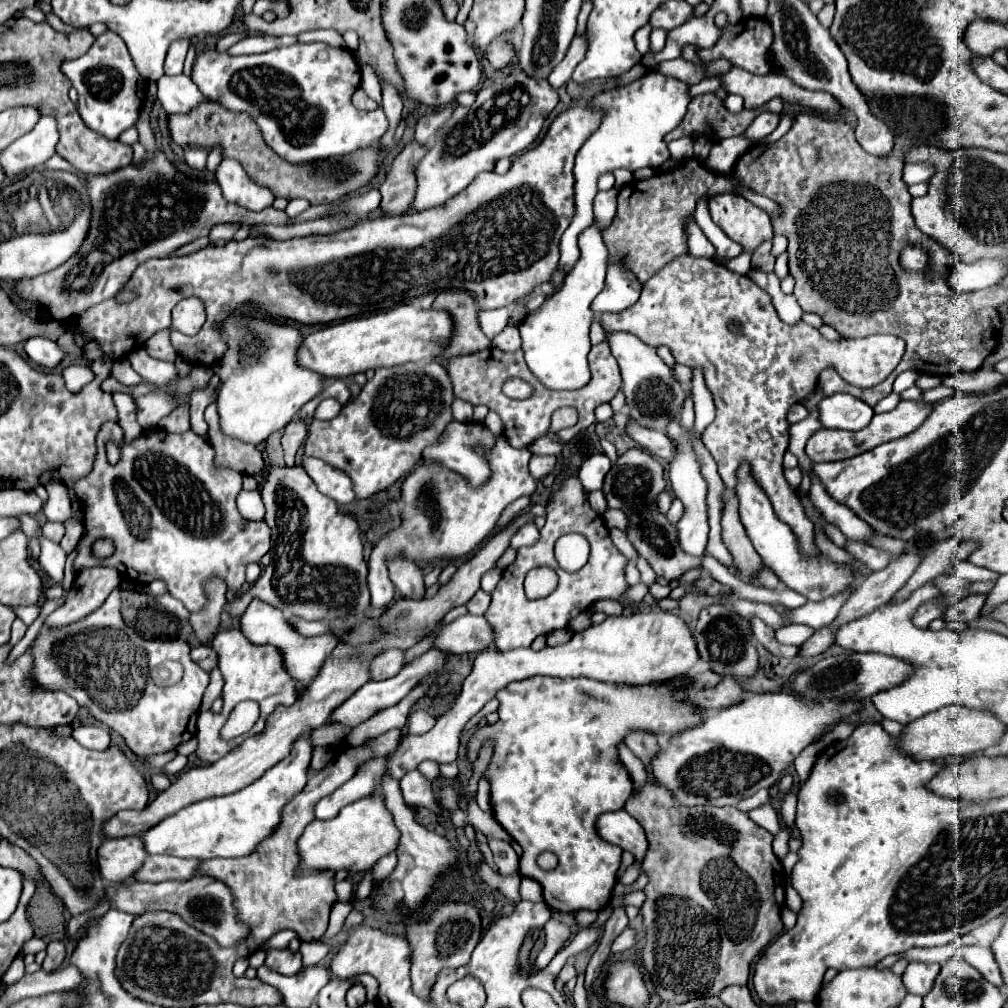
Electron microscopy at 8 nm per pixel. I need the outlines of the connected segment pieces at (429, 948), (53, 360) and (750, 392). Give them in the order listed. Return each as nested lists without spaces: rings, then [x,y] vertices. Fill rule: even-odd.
[[[444,903],[428,921],[406,927],[406,939],[412,949],[412,990],[420,998],[428,999],[428,993],[440,969],[456,969],[468,965],[470,955],[480,939],[480,913],[470,903]]]
[[[44,337],[28,339],[24,343],[24,351],[42,369],[54,369],[56,365],[60,365],[60,361],[66,355],[64,349],[56,341],[50,341],[50,339],[44,339]]]
[[[694,255],[674,259],[646,283],[648,289],[640,295],[634,307],[622,313],[600,315],[600,325],[606,331],[612,329],[638,335],[652,347],[666,345],[682,365],[691,368],[702,365],[706,387],[716,405],[716,419],[706,427],[704,439],[714,443],[706,445],[706,449],[718,463],[718,473],[726,489],[736,487],[736,471],[742,463],[748,463],[754,481],[772,501],[778,519],[792,527],[804,553],[816,553],[812,521],[806,519],[796,491],[786,483],[782,473],[782,455],[788,447],[786,413],[814,389],[820,371],[832,365],[844,381],[856,387],[874,387],[882,383],[900,363],[904,341],[894,335],[828,341],[818,329],[804,321],[798,325],[786,325],[776,317],[768,293],[764,293],[764,289],[752,279]],[[732,319],[742,325],[742,335],[728,329]],[[758,371],[766,371],[768,381],[765,373],[754,374]],[[760,431],[768,431],[770,437],[760,437]]]

